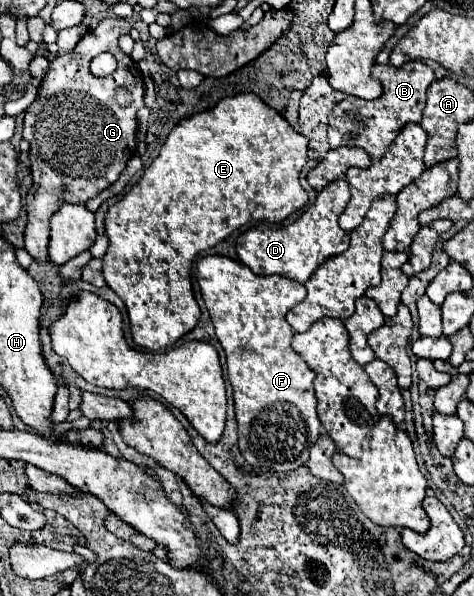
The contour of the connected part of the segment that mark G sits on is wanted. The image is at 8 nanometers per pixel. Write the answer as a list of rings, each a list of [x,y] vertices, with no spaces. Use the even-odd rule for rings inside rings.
[[[114,17],[114,19],[102,19],[98,23],[98,27],[86,31],[72,53],[58,55],[50,63],[50,69],[48,69],[48,73],[42,79],[42,85],[40,85],[40,91],[38,91],[36,99],[26,109],[22,137],[30,143],[32,181],[34,183],[32,183],[32,187],[28,191],[28,199],[26,199],[28,223],[26,223],[26,233],[24,233],[24,241],[26,241],[24,249],[38,263],[46,263],[48,261],[50,217],[60,209],[60,205],[64,205],[64,203],[84,205],[90,197],[98,195],[110,183],[114,183],[120,177],[120,173],[124,171],[128,159],[136,153],[136,133],[138,133],[136,111],[140,107],[144,107],[144,81],[142,81],[142,73],[140,73],[138,65],[126,53],[122,53],[120,47],[118,47],[120,35],[130,33],[130,29],[132,29],[132,25],[126,19]],[[104,51],[108,51],[108,53],[112,53],[116,57],[118,69],[112,75],[108,75],[108,77],[94,77],[90,73],[90,61],[96,55],[104,53]],[[120,87],[124,87],[132,95],[132,103],[126,105],[126,107],[118,105],[116,99],[114,99],[116,89],[120,89]],[[62,185],[66,185],[68,191],[60,191]]]

